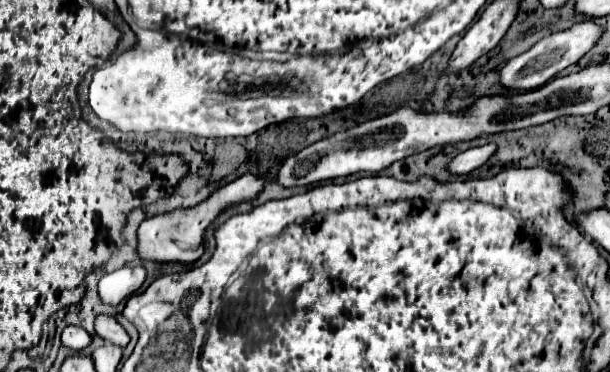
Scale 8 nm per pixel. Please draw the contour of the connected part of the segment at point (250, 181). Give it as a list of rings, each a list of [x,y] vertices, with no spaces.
[[[243,174],[241,178],[225,184],[215,194],[211,194],[209,200],[201,202],[195,208],[187,210],[175,210],[169,214],[159,214],[153,218],[147,218],[141,222],[137,230],[137,248],[135,254],[141,262],[155,262],[155,264],[191,264],[203,254],[203,232],[205,228],[217,218],[217,214],[235,202],[251,200],[255,198],[265,186],[265,180],[253,174]]]

